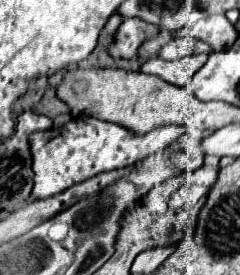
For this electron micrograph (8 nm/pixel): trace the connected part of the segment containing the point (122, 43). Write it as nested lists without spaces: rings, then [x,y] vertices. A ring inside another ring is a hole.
[[[137,18],[123,20],[109,52],[113,58],[133,58],[139,46],[157,34],[159,34],[159,28],[153,24],[143,24],[143,20],[137,20]]]

